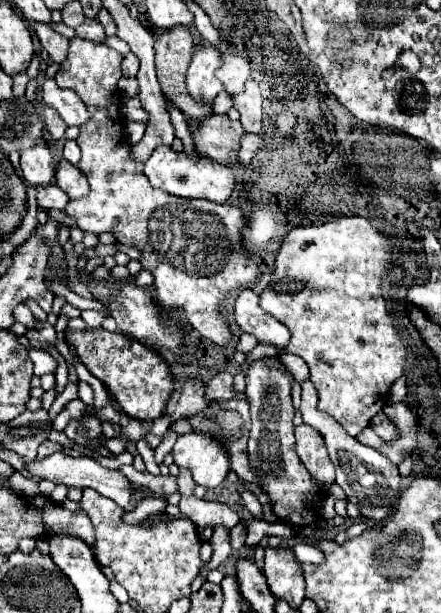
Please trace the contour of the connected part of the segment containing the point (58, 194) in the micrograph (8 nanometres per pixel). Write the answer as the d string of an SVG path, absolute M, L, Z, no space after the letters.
M38 185L36 187L36 199L38 205L44 209L64 209L64 205L70 201L68 195L58 185Z

